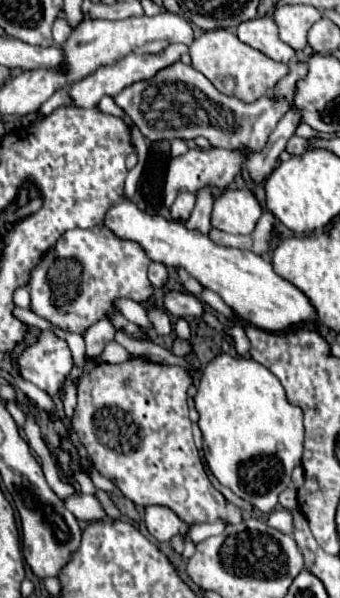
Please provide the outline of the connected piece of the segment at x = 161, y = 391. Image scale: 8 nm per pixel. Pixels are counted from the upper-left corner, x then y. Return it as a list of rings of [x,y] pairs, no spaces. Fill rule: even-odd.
[[[131,357],[119,365],[101,363],[79,381],[79,399],[71,419],[73,431],[87,449],[93,467],[103,477],[111,479],[135,505],[169,507],[187,525],[215,523],[219,519],[227,525],[241,523],[241,509],[227,501],[223,493],[211,485],[203,471],[199,451],[193,441],[193,423],[189,419],[187,405],[187,389],[191,385],[193,379],[189,371],[179,365],[153,363],[145,357]]]

